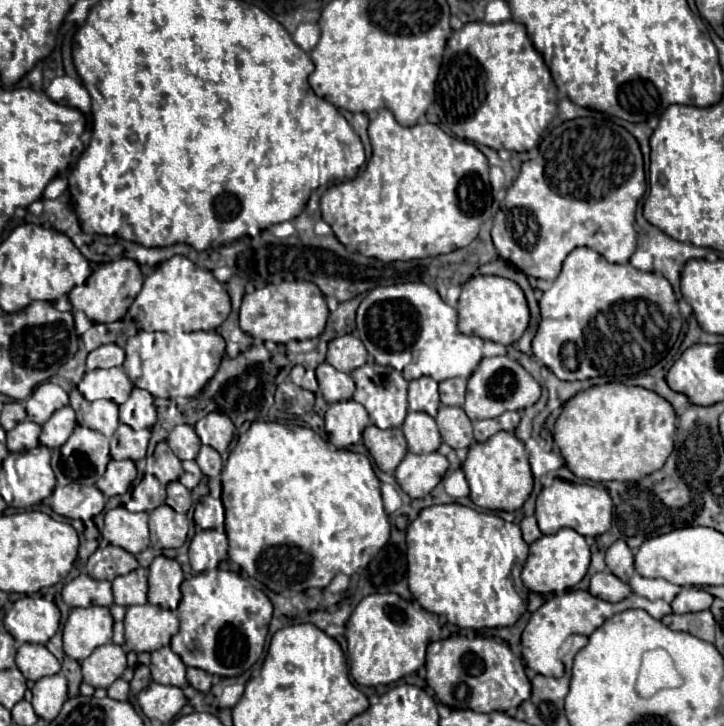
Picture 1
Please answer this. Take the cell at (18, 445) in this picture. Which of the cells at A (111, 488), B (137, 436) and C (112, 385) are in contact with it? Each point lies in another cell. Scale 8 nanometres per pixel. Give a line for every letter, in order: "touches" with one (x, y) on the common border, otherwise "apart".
A: apart
B: apart
C: apart

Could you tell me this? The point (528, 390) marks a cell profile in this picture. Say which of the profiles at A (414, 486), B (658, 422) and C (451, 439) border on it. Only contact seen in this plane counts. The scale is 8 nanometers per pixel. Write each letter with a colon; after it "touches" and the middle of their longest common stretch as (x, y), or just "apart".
A: apart
B: apart
C: touches (466, 414)

